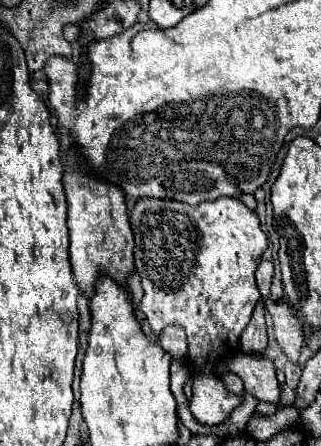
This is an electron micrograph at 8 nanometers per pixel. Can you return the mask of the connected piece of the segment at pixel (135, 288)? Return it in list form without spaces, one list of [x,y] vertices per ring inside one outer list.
[[[134,271],[127,280],[127,286],[132,294],[132,300],[134,302],[134,307],[136,308],[136,312],[139,313],[139,304],[140,300],[143,296],[143,290],[141,286],[140,276],[136,271]]]

